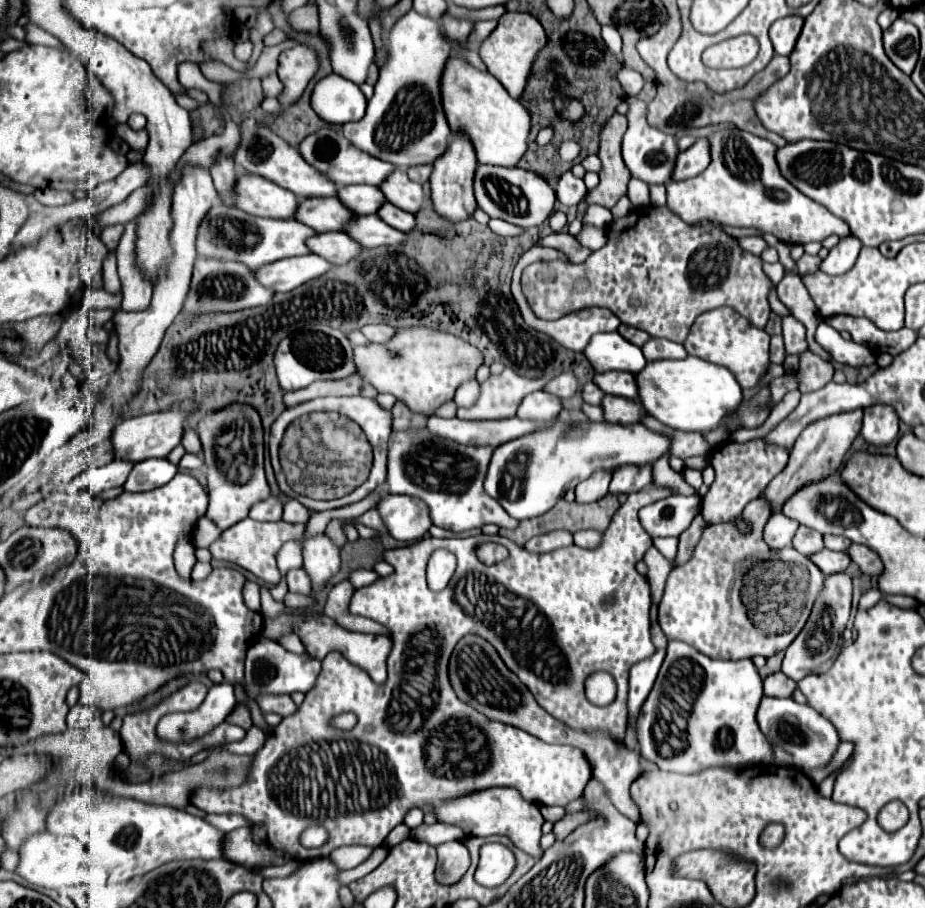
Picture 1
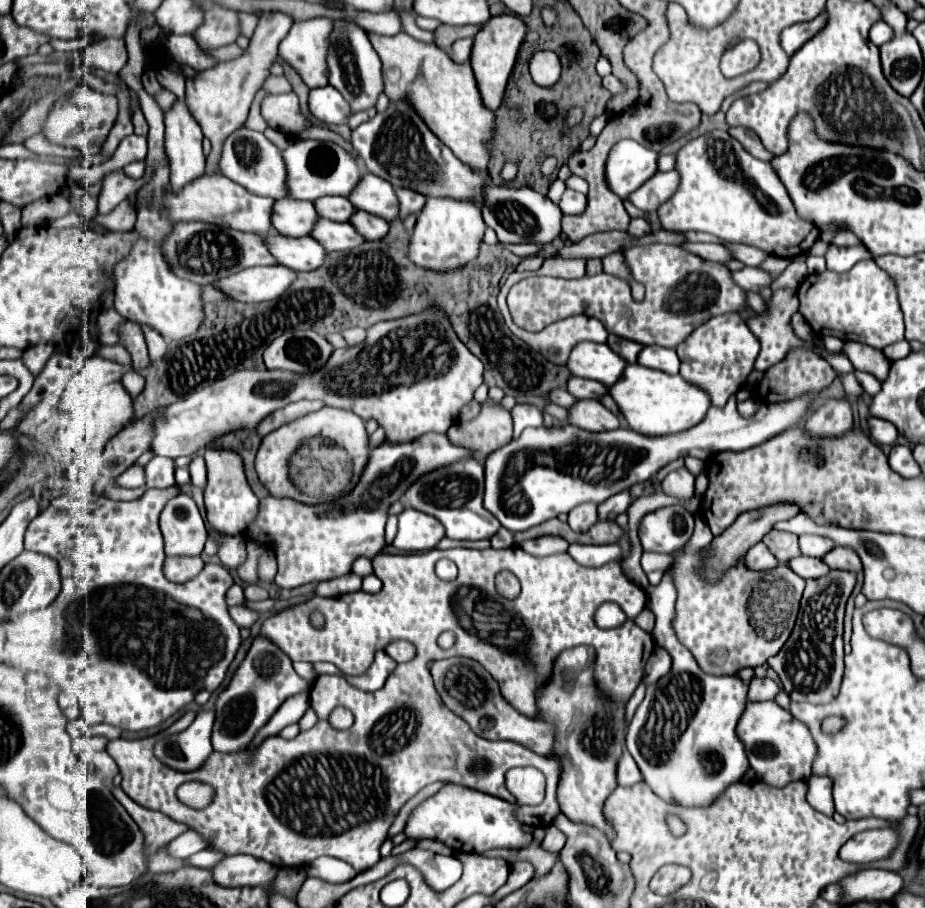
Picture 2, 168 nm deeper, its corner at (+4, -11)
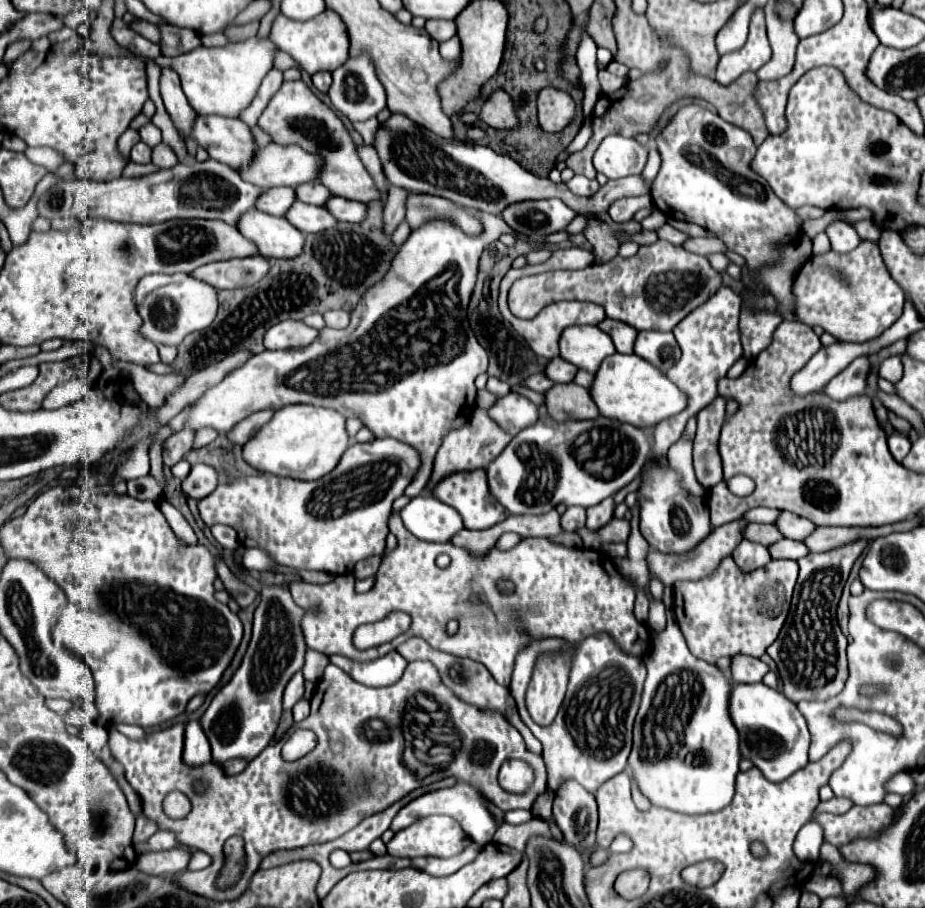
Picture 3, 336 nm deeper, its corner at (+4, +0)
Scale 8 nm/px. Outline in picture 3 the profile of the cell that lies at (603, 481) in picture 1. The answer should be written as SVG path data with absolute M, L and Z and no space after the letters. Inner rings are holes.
M567 507L567 511L561 515L563 531L575 531L579 527L585 527L585 509L583 507Z

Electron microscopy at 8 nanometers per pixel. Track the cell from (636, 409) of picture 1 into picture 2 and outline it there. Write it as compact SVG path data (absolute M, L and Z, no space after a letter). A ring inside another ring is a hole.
M577 400L569 408L569 424L589 432L603 432L619 428L619 418L603 408L599 400Z

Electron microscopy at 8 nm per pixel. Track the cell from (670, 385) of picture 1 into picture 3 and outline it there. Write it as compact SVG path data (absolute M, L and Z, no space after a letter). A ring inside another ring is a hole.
M615 353L607 357L595 375L591 397L595 397L595 405L599 405L601 415L615 417L617 421L631 425L641 425L643 429L655 427L659 421L673 417L687 407L687 395L673 381L669 381L665 373L659 373L655 365L635 353Z

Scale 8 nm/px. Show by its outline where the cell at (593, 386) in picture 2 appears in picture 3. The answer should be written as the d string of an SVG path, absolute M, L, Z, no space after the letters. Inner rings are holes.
M557 357L547 365L547 373L545 375L551 377L551 381L555 381L555 383L571 383L575 379L577 371L579 369L575 365L571 365L571 363L563 361L561 357Z

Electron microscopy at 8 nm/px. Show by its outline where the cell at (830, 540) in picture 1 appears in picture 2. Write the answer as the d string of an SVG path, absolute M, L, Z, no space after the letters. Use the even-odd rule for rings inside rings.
M799 536L799 550L803 556L813 556L813 558L823 558L831 548L833 548L833 540L827 540L823 536Z

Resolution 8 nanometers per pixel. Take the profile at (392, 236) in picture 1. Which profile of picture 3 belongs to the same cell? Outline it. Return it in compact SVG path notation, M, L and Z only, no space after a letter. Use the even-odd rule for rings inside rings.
M295 201L291 213L287 213L287 221L305 233L321 233L337 225L337 219L331 215L329 209L307 205L301 201Z

